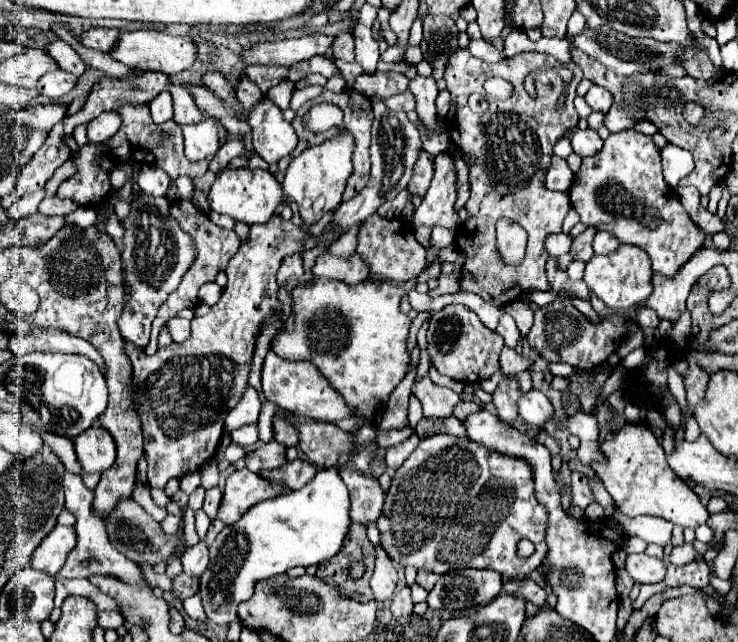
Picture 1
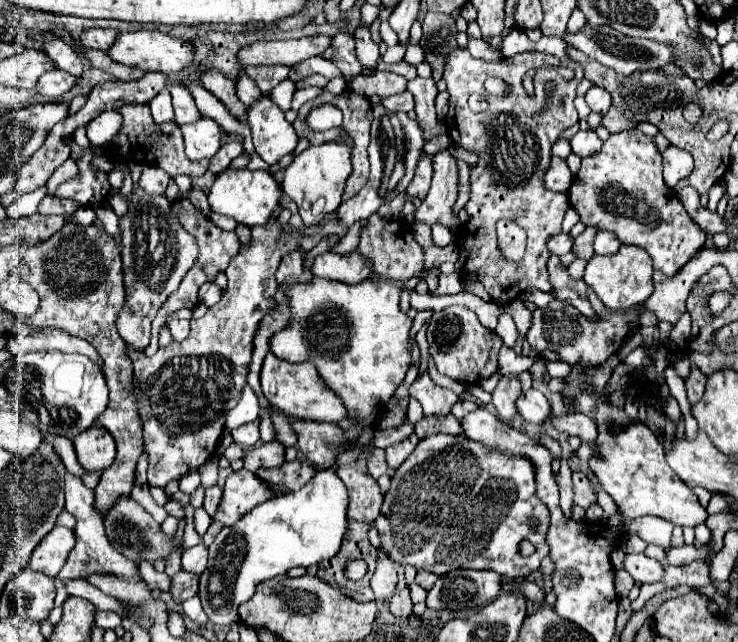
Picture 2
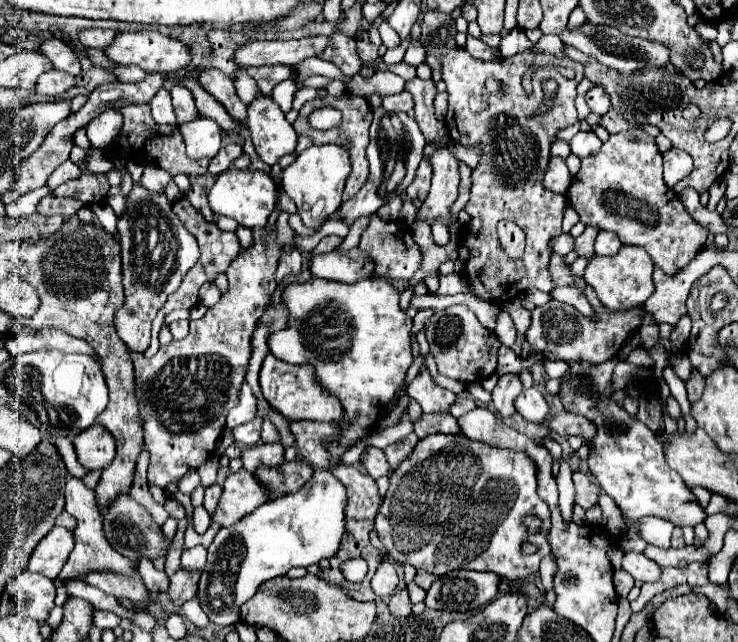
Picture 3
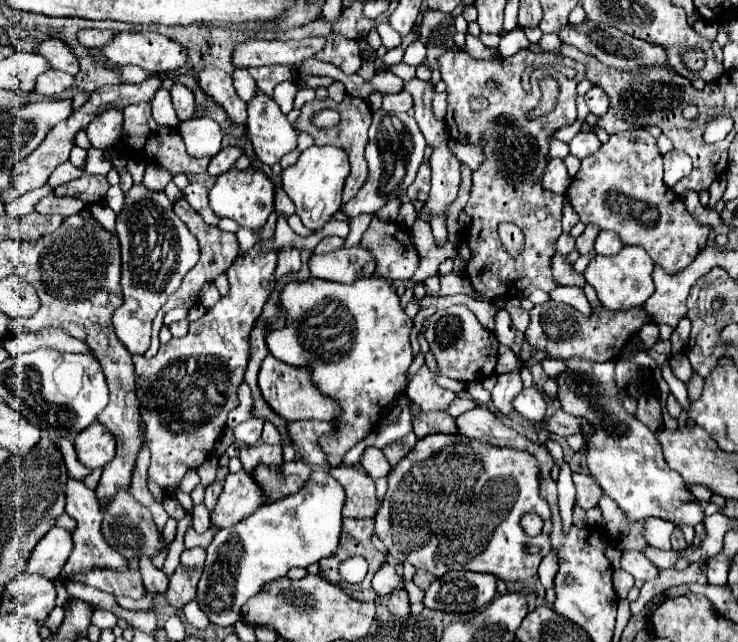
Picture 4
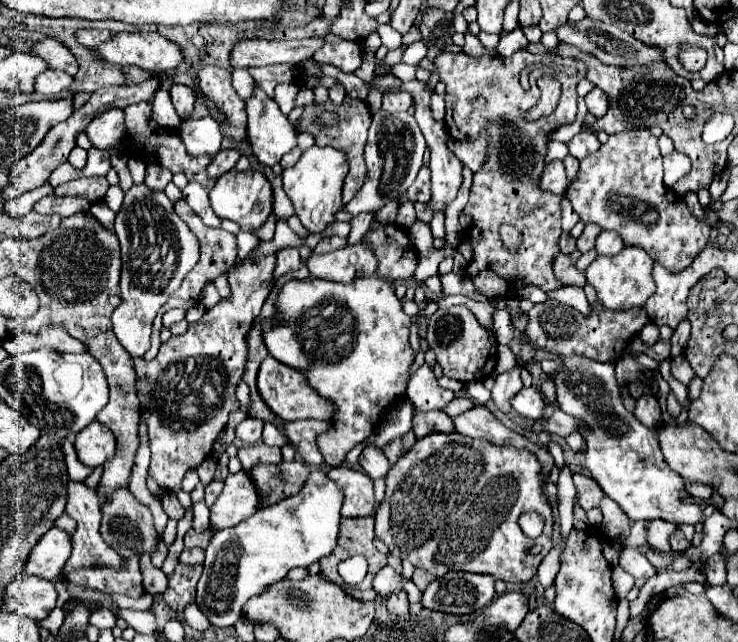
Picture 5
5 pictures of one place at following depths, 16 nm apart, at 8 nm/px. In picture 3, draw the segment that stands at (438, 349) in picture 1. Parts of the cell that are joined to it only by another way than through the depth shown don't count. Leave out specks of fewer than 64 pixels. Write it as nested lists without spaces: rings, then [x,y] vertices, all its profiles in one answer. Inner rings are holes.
[[[450,306],[446,310],[434,312],[434,316],[426,326],[426,338],[430,342],[430,354],[436,360],[438,372],[448,378],[472,384],[472,382],[482,382],[484,378],[496,372],[498,350],[502,342],[492,330],[484,328],[478,322],[474,312],[470,312],[464,306]]]

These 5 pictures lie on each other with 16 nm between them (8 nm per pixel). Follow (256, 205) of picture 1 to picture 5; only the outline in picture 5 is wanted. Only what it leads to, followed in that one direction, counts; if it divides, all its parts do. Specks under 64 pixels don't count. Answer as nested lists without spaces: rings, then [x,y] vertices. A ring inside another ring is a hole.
[[[230,170],[224,176],[220,176],[214,188],[210,190],[210,206],[216,212],[216,216],[230,218],[240,228],[246,228],[246,230],[260,228],[266,222],[266,218],[272,214],[272,204],[274,204],[274,190],[270,180],[262,172]]]

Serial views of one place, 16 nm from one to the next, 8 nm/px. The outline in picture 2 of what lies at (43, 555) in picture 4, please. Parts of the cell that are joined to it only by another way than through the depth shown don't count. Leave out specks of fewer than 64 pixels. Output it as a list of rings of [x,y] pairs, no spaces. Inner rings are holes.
[[[54,526],[52,532],[38,544],[30,558],[30,568],[44,572],[48,576],[56,576],[64,566],[70,550],[76,544],[76,534],[72,528]]]

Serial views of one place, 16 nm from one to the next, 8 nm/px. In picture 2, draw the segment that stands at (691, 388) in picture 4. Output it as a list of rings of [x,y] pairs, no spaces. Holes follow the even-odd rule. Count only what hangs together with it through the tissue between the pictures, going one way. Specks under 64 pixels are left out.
[[[690,362],[690,374],[684,378],[686,384],[686,392],[688,392],[688,402],[690,406],[698,404],[704,396],[704,388],[706,388],[708,376],[704,372],[700,372],[700,368],[696,368],[696,364]]]

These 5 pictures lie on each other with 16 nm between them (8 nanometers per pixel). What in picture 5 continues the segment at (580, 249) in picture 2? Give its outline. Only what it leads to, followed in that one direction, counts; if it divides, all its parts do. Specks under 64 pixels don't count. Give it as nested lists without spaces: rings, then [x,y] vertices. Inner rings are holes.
[[[588,224],[586,226],[586,230],[582,232],[582,236],[576,240],[576,248],[580,250],[580,254],[586,254],[586,252],[590,252],[594,248],[594,240],[600,234],[600,230],[602,228],[596,228],[596,224]]]

